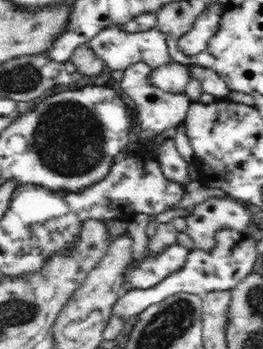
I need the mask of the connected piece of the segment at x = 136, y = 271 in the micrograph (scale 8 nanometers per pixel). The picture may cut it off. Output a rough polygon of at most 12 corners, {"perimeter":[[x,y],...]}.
{"perimeter":[[172,244],[132,260],[124,290],[146,289],[184,266],[189,252]]}

